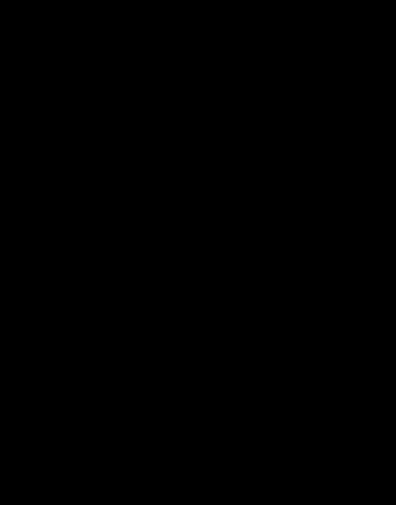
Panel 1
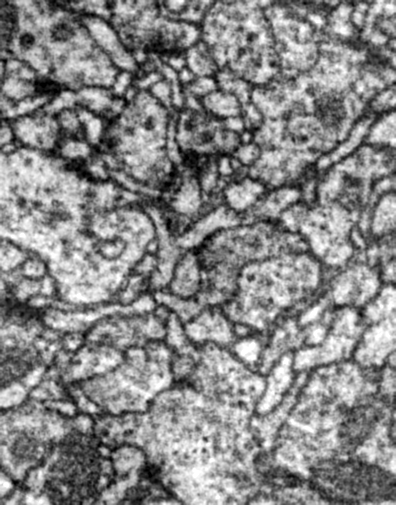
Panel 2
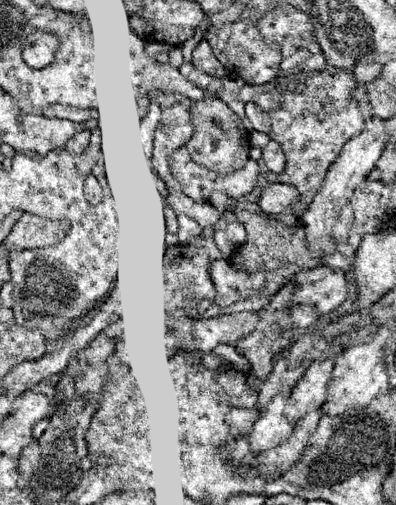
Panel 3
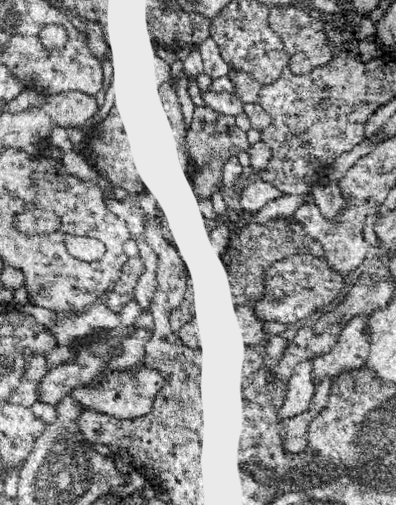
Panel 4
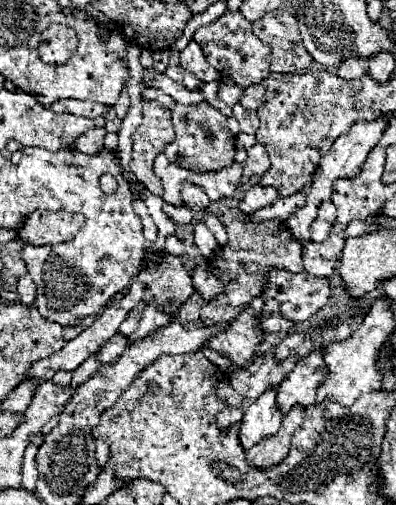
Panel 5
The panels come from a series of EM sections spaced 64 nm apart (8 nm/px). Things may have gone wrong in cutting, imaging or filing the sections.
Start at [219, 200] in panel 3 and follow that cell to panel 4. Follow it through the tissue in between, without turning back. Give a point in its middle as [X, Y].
[211, 138]

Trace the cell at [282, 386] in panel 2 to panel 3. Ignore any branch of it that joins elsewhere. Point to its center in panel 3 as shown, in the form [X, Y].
[273, 428]

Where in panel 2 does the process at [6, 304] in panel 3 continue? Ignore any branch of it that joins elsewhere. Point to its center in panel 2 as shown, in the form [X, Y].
[34, 268]

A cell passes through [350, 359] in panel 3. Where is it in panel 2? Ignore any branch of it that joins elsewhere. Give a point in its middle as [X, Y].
[391, 317]

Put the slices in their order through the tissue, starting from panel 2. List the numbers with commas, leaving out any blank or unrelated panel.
2, 4, 5, 3

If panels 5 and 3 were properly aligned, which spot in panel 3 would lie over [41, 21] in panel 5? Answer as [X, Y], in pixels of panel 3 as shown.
[26, 24]

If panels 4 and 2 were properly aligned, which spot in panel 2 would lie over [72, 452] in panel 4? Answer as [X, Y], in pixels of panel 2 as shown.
[80, 451]

